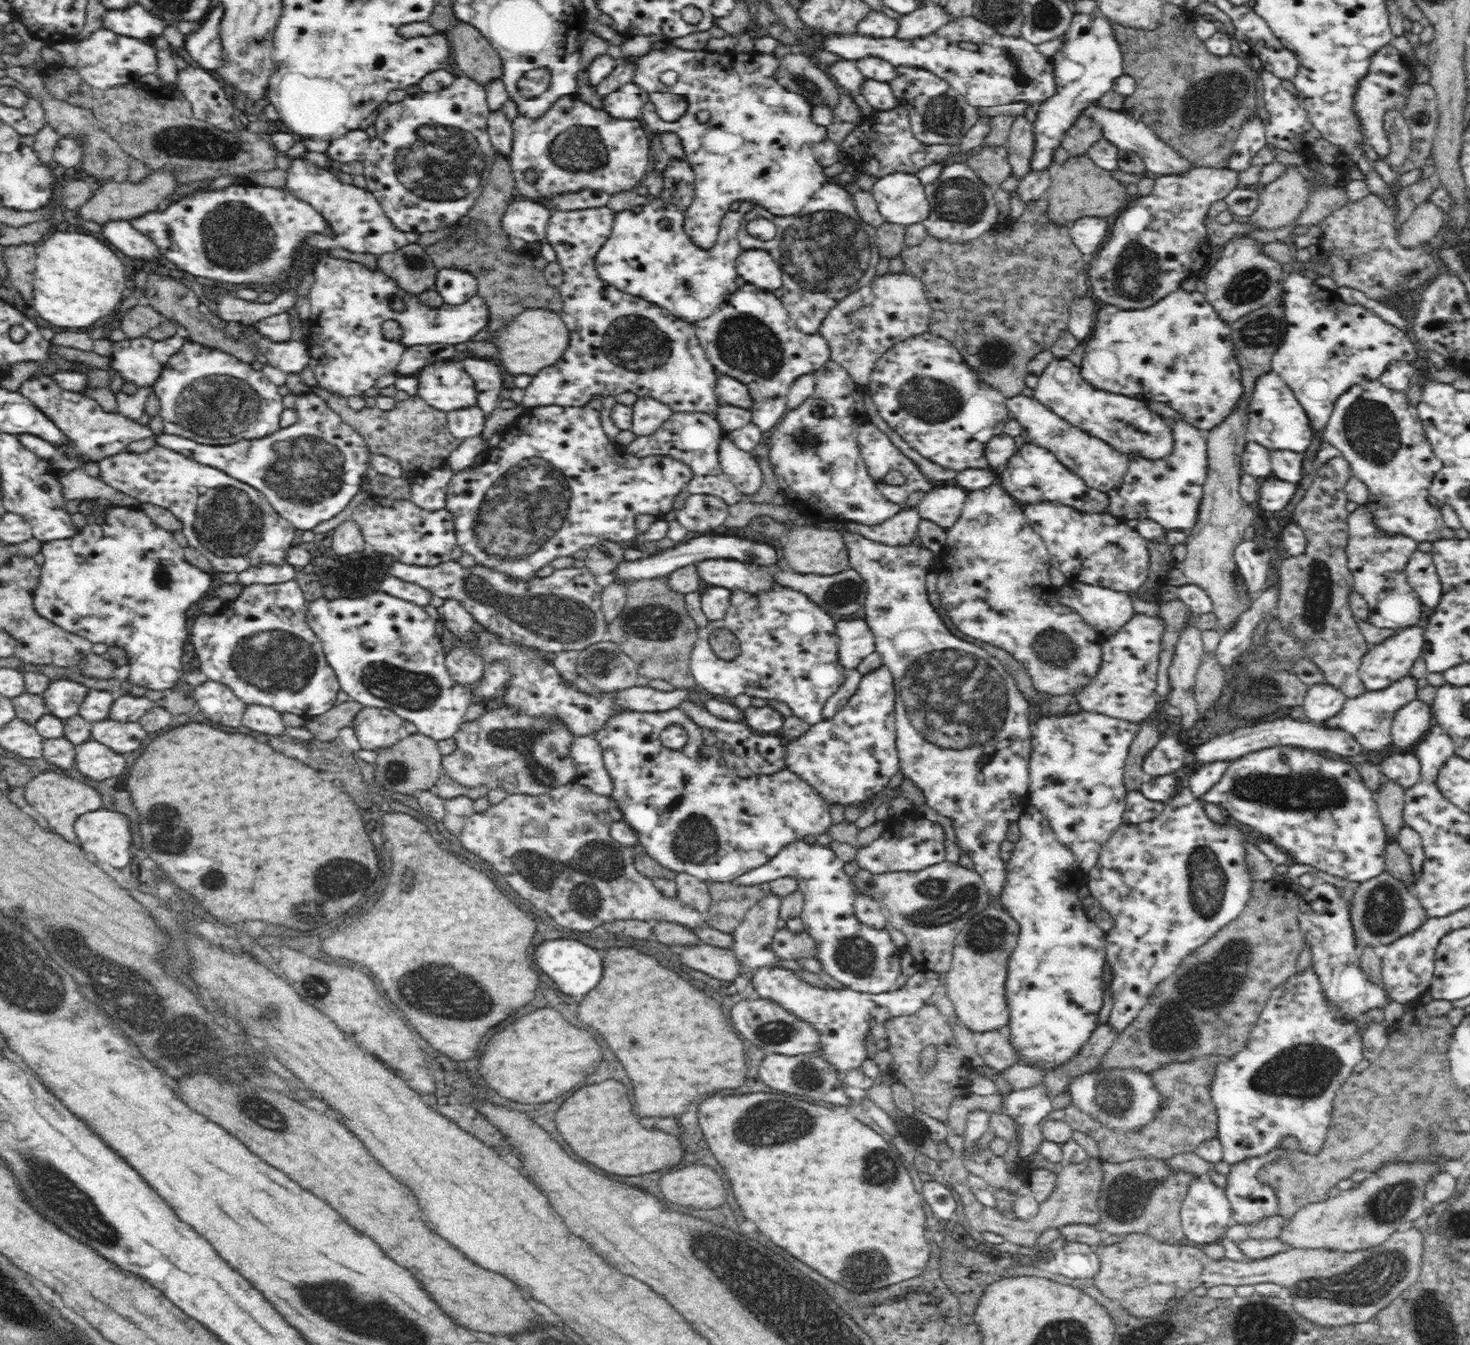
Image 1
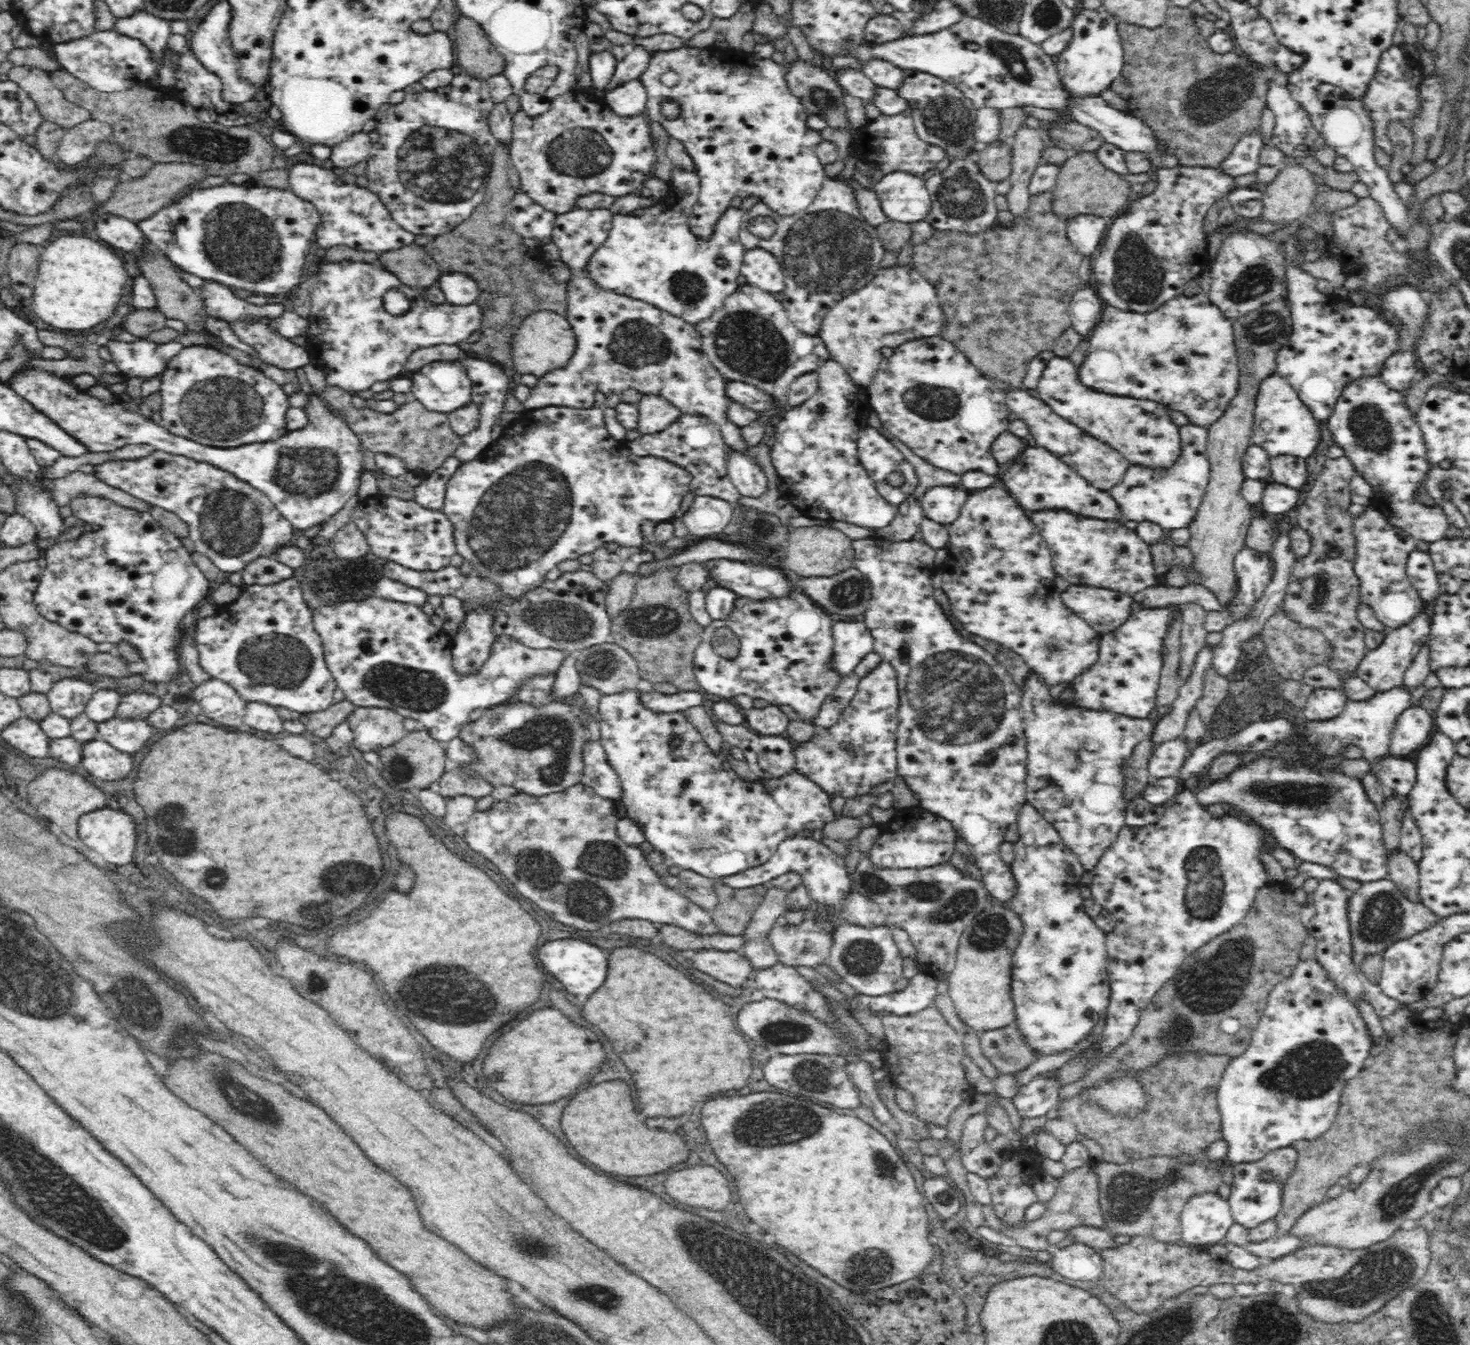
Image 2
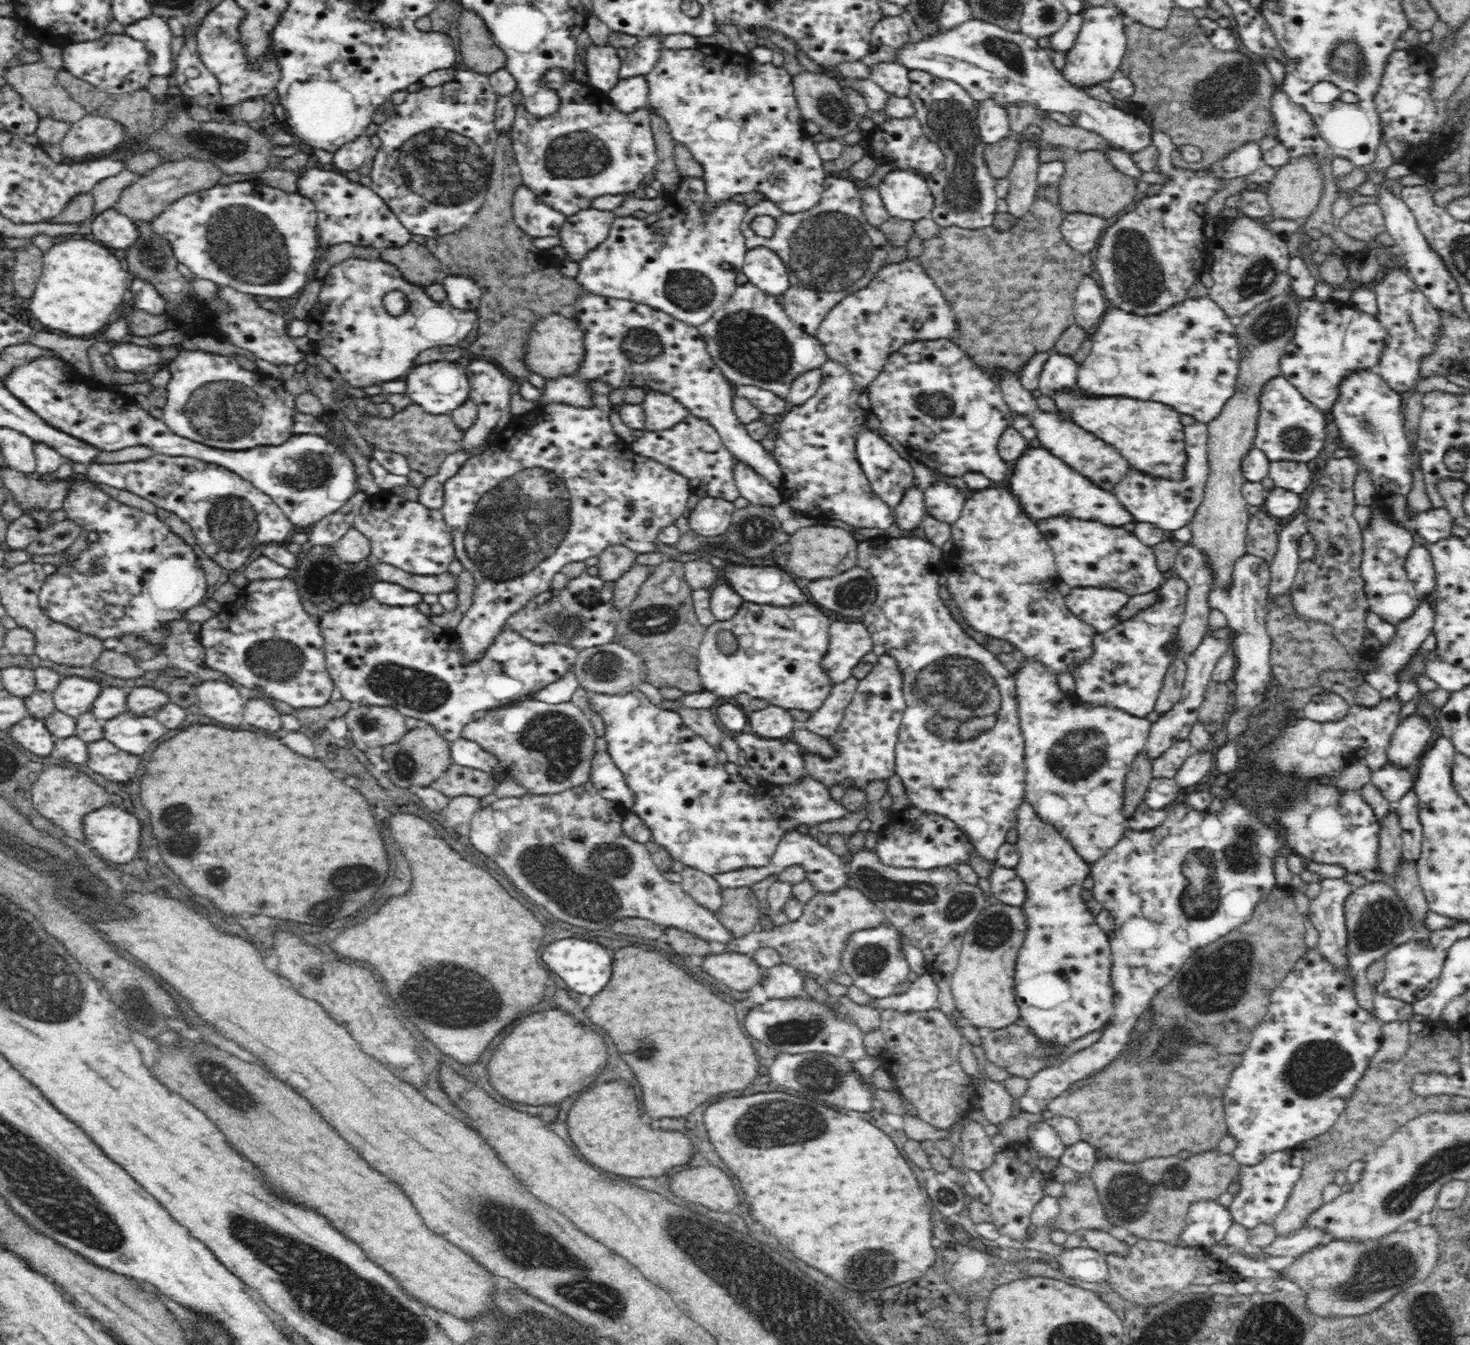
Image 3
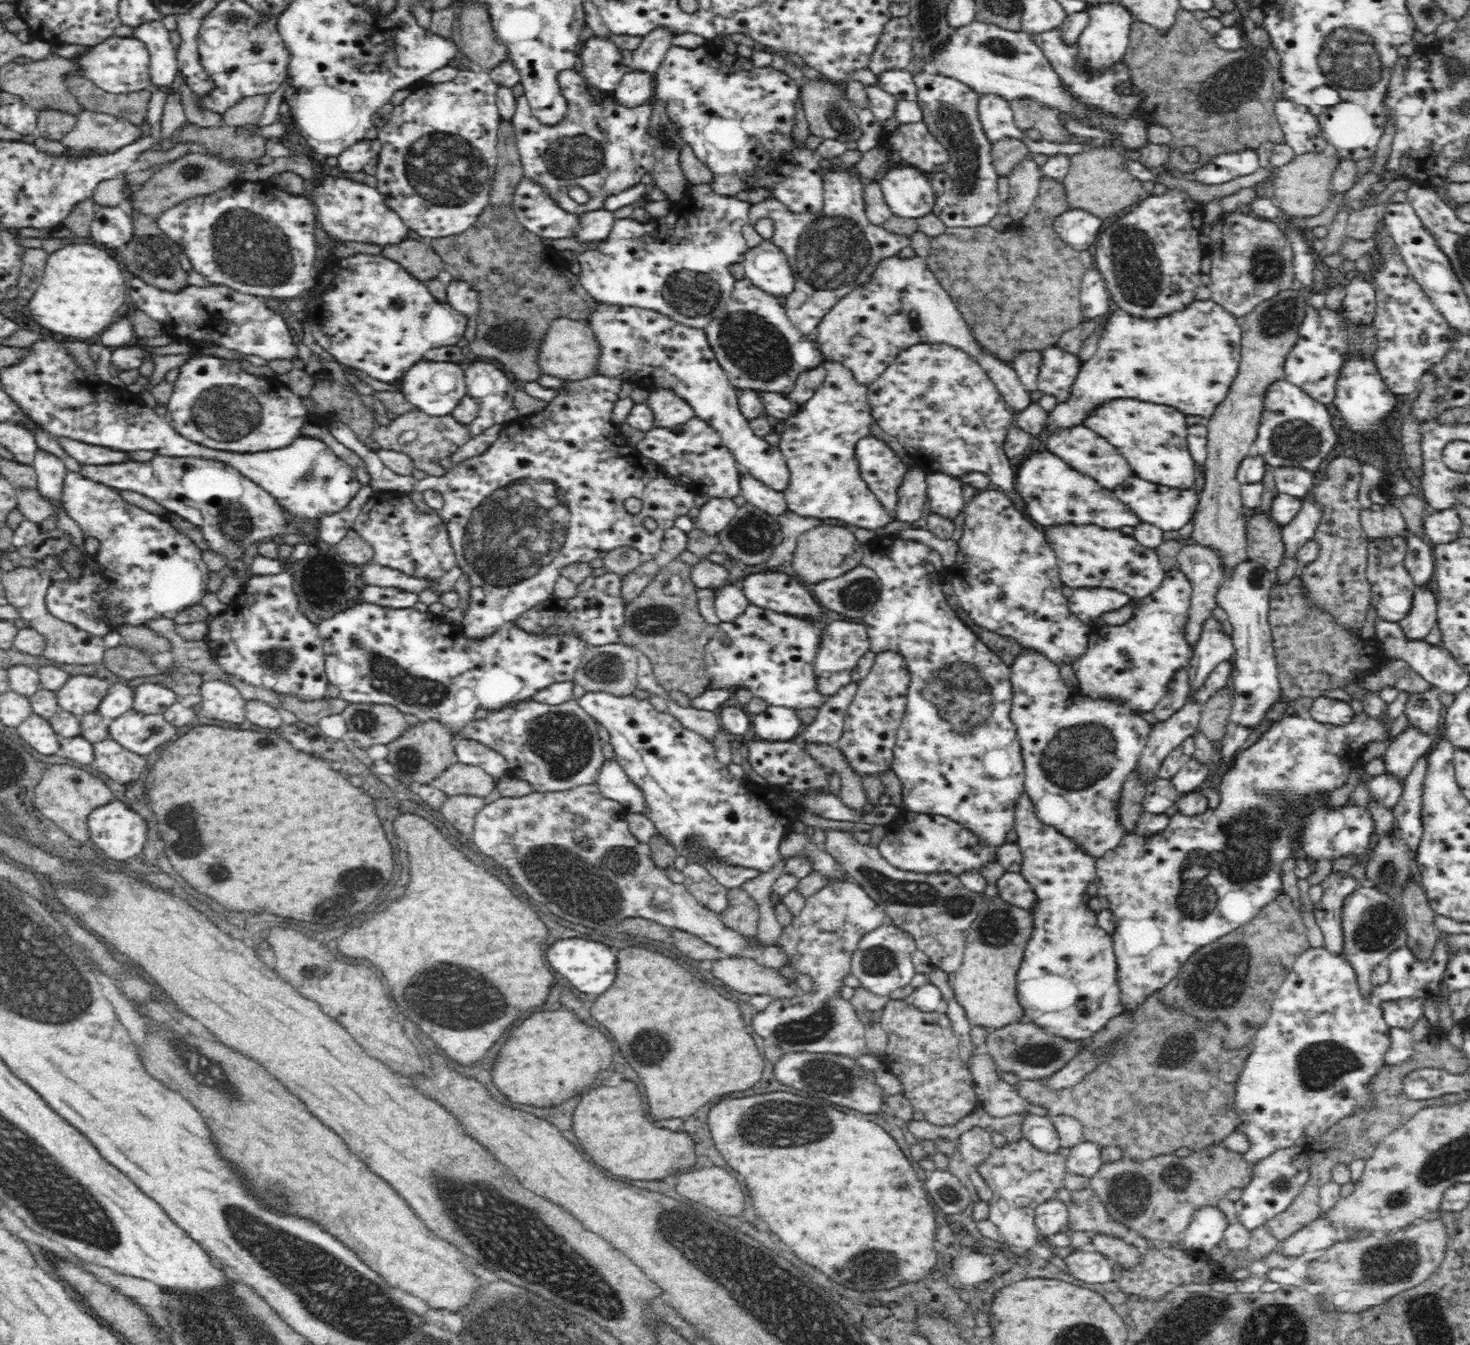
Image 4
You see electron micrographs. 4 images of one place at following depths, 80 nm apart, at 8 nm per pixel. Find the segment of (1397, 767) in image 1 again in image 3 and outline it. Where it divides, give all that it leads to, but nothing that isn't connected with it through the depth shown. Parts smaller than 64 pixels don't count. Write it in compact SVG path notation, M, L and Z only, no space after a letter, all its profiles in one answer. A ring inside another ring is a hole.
M1388 764L1380 771L1372 773L1370 782L1392 804L1398 802L1414 786L1411 778L1408 770L1402 771Z

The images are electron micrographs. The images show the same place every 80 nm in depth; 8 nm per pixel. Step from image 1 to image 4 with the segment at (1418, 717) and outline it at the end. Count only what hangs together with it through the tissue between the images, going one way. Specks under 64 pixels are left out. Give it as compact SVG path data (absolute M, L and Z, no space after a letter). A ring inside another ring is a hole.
M1408 726L1391 740L1390 746L1382 755L1386 775L1403 783L1415 768L1420 758L1427 757L1435 737L1426 736L1419 730Z

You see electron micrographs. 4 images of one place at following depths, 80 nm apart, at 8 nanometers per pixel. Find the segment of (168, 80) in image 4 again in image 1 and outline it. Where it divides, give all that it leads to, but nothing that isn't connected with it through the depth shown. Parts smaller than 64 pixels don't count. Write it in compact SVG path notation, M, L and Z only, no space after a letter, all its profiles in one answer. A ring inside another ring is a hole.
M139 2L128 10L107 10L102 28L118 35L128 36L152 45L164 34L167 22L148 12Z

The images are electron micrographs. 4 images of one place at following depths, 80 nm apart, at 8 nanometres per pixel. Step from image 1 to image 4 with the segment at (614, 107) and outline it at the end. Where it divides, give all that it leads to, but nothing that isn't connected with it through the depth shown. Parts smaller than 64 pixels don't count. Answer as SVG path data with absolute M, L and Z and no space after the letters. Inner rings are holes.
M632 69L620 82L619 88L613 91L622 105L634 107L641 105L654 96L655 75L651 72Z

